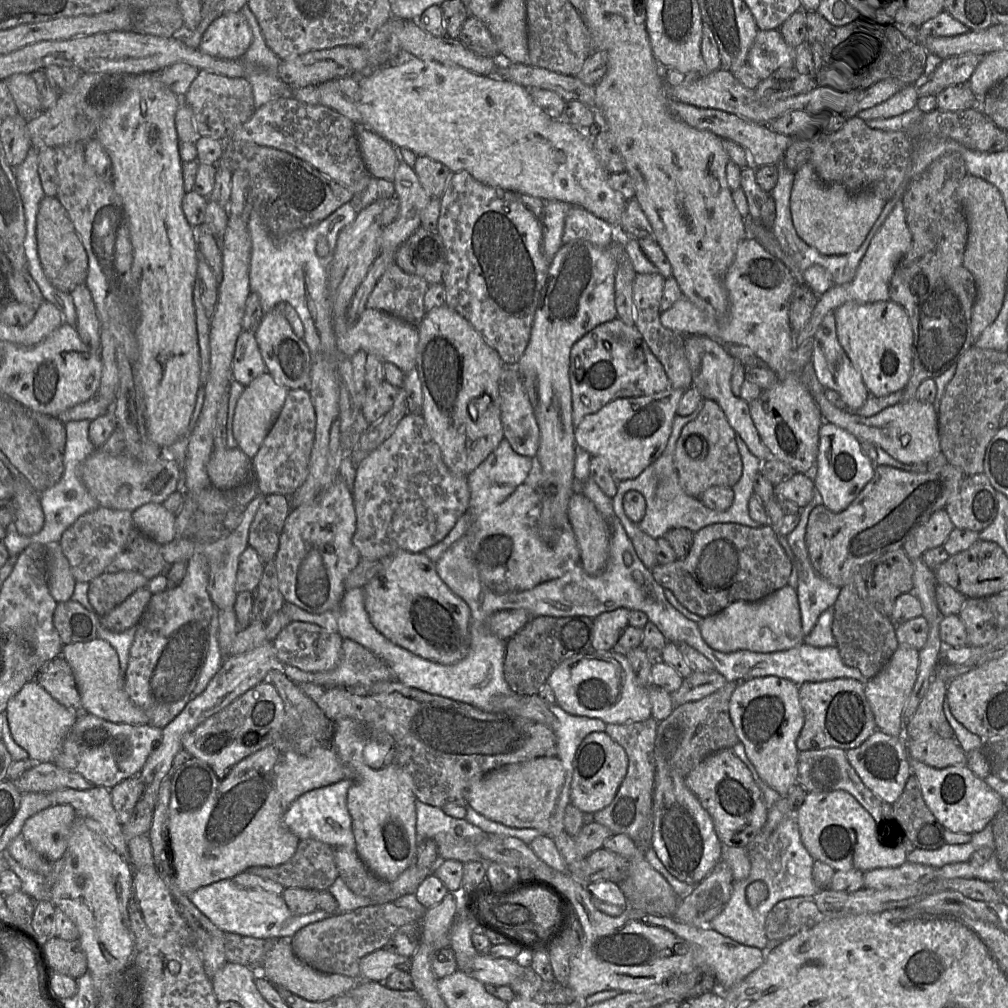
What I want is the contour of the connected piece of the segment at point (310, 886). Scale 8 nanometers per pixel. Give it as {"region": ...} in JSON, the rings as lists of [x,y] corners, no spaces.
{"region":[[[314,839],[300,840],[293,857],[282,865],[275,867],[252,867],[245,872],[275,881],[284,888],[302,888],[319,892],[327,891],[339,877],[335,863],[334,848]]]}

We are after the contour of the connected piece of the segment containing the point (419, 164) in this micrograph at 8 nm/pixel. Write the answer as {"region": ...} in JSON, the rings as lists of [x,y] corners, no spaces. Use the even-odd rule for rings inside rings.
{"region":[[[418,156],[413,169],[427,194],[440,199],[452,174],[450,169],[426,156]]]}

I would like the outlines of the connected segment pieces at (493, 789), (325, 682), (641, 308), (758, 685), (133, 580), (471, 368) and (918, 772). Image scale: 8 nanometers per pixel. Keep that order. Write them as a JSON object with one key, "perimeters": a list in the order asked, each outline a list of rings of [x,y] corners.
{"perimeters":[[[[541,757],[534,760],[516,763],[501,767],[491,771],[482,779],[474,783],[468,792],[469,806],[489,820],[502,825],[516,829],[536,829],[543,835],[553,839],[558,851],[567,864],[567,872],[570,866],[585,859],[582,857],[576,847],[574,838],[566,830],[560,833],[556,832],[553,813],[561,794],[565,782],[565,771],[560,759],[556,757]]],[[[344,638],[341,660],[334,670],[311,673],[287,664],[283,664],[283,670],[296,684],[313,683],[324,687],[345,688],[370,686],[374,683],[363,675],[363,667],[378,663],[378,658],[361,644]]],[[[660,273],[636,274],[633,283],[634,326],[642,335],[651,352],[664,367],[671,388],[687,390],[692,386],[692,375],[683,345],[685,335],[665,328],[660,322],[660,302],[664,282],[665,278]]],[[[777,676],[756,677],[740,682],[729,702],[729,714],[739,742],[760,778],[786,797],[796,784],[799,750],[796,739],[804,725],[799,686]]],[[[138,571],[104,572],[89,583],[88,600],[95,613],[102,617],[147,583]]],[[[445,304],[441,307],[433,308],[427,312],[425,317],[418,324],[419,341],[416,353],[416,368],[421,381],[423,403],[421,415],[423,416],[427,428],[440,448],[442,459],[445,465],[454,473],[468,476],[487,456],[493,452],[504,438],[503,426],[500,418],[500,395],[499,379],[504,367],[504,362],[496,352],[482,337],[482,335],[471,325],[471,323],[456,311],[450,309]]],[[[910,757],[909,765],[912,774],[919,782],[925,804],[946,830],[965,834],[980,832],[1004,808],[1001,796],[966,765],[937,769]]]]}

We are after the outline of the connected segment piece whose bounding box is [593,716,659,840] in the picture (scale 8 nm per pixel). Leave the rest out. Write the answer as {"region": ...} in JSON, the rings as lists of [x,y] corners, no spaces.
{"region":[[[652,716],[640,722],[606,724],[605,732],[625,750],[628,757],[627,774],[610,805],[593,814],[594,822],[609,828],[613,834],[625,834],[632,840],[653,817],[653,790],[655,785],[654,747],[658,721]]]}

